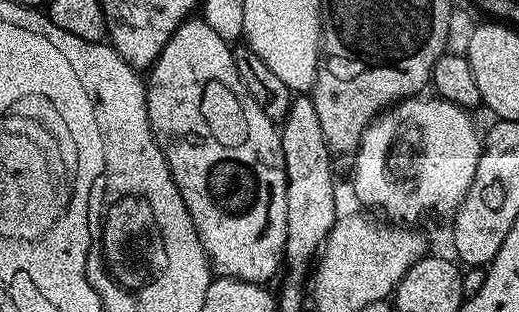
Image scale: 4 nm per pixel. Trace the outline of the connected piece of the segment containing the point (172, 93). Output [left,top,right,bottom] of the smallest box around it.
[146,18,288,285]

